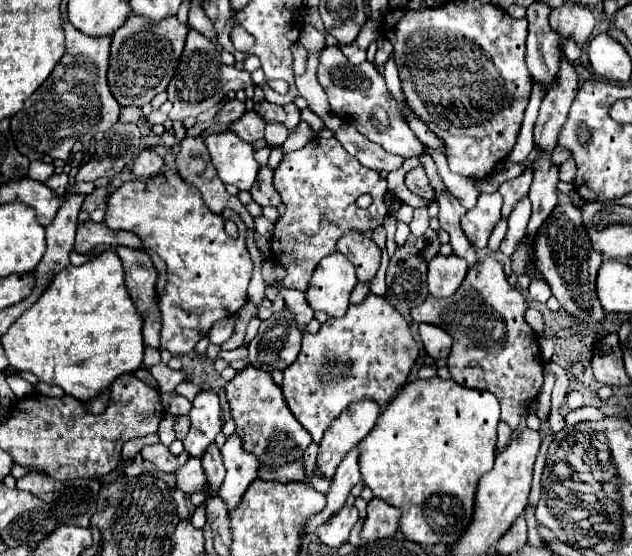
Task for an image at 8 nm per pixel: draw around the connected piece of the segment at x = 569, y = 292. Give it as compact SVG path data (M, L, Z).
M568 203L568 205L556 205L550 217L542 223L538 229L534 241L532 241L532 259L536 269L542 273L546 283L552 289L552 295L560 301L560 305L572 313L580 325L594 325L604 321L606 311L602 305L598 305L596 299L596 273L602 265L602 253L598 253L588 237L588 231L582 223L582 211Z

